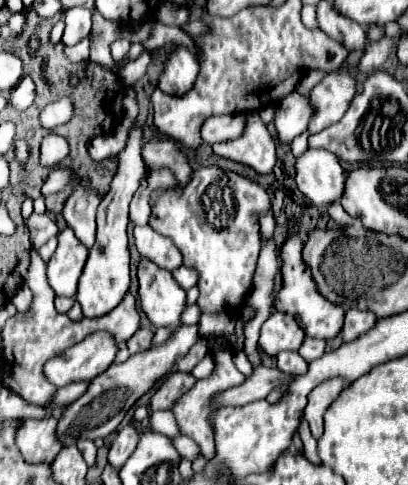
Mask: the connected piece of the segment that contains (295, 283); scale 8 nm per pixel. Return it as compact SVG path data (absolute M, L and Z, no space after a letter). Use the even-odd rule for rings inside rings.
M296 218L288 220L288 236L280 248L280 274L282 274L282 286L276 294L276 304L274 308L284 312L284 314L292 314L296 316L298 326L306 332L306 336L314 336L314 338L334 338L338 336L340 328L342 328L342 320L344 320L344 310L342 308L334 308L332 302L328 302L316 288L316 282L312 278L310 268L306 266L304 258L302 258L302 248L304 248L304 240L300 238L300 222Z

